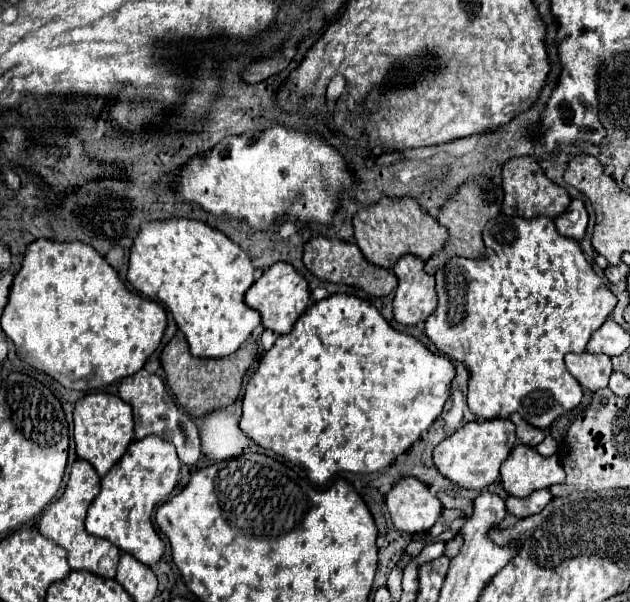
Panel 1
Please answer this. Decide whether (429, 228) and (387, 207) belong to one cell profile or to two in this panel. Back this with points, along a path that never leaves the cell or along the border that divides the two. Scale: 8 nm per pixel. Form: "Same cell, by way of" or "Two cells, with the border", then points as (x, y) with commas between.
Same cell, by way of (408, 219)

